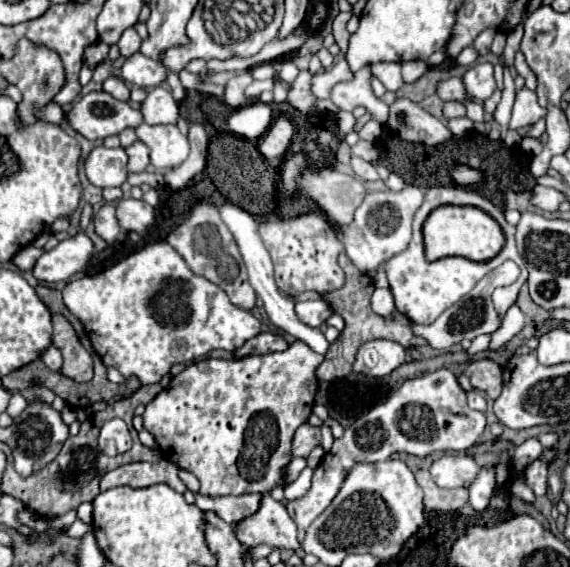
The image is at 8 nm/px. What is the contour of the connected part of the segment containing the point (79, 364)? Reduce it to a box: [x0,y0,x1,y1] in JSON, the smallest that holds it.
[52,315,92,383]

